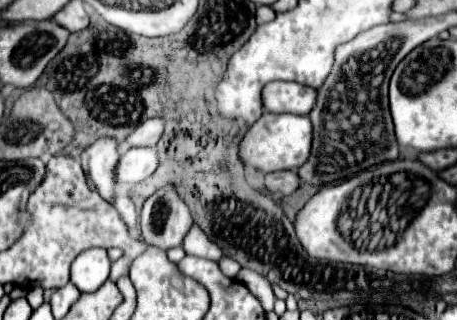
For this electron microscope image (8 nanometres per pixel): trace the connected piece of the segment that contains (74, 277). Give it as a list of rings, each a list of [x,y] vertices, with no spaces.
[[[105,249],[83,251],[71,265],[71,283],[81,291],[97,291],[109,277],[111,261]]]

